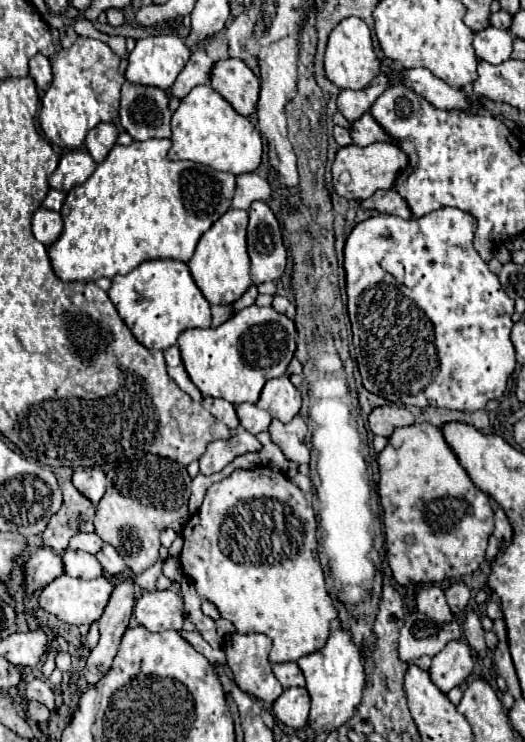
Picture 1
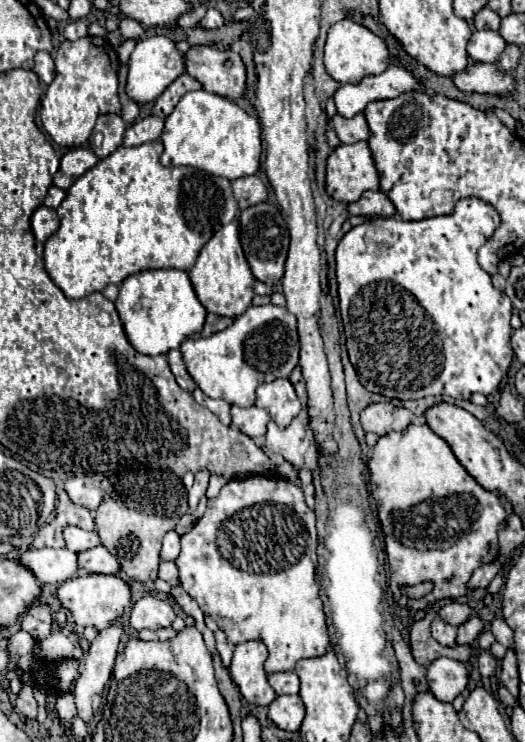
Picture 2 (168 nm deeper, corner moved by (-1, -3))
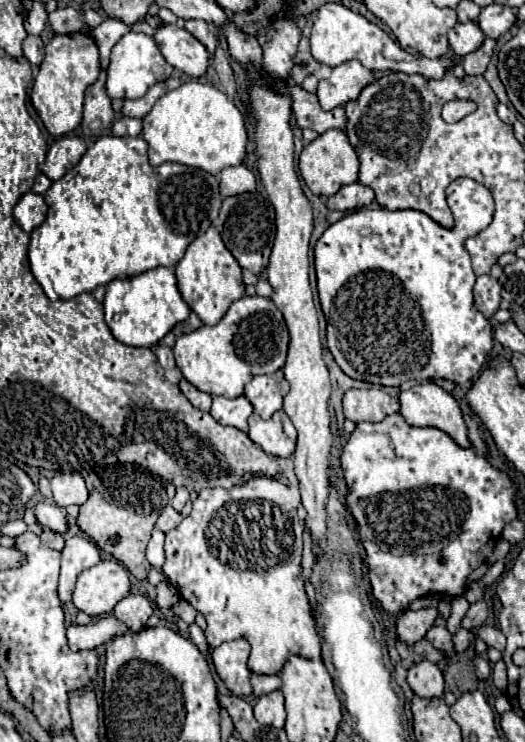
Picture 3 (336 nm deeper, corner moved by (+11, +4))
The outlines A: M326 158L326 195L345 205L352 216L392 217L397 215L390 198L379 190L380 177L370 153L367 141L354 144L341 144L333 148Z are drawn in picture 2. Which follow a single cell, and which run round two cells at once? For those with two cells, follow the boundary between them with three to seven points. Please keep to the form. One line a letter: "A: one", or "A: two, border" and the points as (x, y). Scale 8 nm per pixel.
A: two, border (378, 189), (366, 190), (357, 199), (345, 205)

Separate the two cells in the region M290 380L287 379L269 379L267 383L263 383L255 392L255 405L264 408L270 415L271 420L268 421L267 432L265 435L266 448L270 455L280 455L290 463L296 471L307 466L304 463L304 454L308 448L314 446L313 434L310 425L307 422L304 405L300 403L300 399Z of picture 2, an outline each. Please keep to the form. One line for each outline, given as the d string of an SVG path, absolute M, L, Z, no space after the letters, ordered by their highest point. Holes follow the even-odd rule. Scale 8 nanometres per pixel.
M269 379L256 389L255 405L264 408L278 428L284 429L304 410L294 391L290 380Z
M304 410L284 429L278 428L274 421L269 420L265 438L270 455L283 456L296 471L307 466L307 463L304 463L304 454L310 446L313 448L314 443Z

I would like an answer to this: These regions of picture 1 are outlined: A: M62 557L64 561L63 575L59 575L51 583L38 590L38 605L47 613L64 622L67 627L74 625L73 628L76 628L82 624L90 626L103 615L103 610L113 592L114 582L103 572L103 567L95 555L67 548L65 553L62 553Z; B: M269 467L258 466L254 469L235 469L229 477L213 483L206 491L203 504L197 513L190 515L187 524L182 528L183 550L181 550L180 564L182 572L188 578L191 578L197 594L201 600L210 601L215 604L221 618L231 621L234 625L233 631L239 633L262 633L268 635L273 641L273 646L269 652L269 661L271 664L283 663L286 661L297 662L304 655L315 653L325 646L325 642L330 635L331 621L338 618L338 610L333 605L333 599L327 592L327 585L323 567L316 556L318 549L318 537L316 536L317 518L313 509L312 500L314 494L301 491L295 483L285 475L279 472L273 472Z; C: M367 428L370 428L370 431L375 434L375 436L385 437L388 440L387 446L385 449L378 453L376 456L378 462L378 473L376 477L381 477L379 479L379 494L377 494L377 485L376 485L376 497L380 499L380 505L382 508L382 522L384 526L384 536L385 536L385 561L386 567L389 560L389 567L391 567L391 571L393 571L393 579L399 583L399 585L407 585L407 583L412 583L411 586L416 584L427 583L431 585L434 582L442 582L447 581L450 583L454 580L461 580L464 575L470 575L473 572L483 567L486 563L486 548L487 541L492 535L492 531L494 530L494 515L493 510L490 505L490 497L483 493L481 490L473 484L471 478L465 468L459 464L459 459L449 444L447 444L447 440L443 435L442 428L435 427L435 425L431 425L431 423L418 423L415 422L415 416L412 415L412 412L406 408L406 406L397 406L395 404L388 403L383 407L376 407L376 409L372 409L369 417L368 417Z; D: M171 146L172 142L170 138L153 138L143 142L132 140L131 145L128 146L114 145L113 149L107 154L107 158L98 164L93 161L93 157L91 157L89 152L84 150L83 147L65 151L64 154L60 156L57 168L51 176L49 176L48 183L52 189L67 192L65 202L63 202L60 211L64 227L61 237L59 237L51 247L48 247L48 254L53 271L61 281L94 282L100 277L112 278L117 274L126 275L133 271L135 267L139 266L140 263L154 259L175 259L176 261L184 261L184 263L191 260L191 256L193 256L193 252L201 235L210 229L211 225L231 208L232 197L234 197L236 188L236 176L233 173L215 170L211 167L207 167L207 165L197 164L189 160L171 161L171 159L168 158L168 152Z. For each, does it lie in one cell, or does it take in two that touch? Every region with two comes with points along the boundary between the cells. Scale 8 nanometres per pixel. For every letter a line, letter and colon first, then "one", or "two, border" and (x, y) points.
A: two, border (63, 572), (73, 577), (85, 579), (101, 575), (105, 576)
B: one
C: two, border (415, 424), (398, 427), (388, 439)
D: two, border (97, 164), (83, 182), (73, 186), (67, 192)

